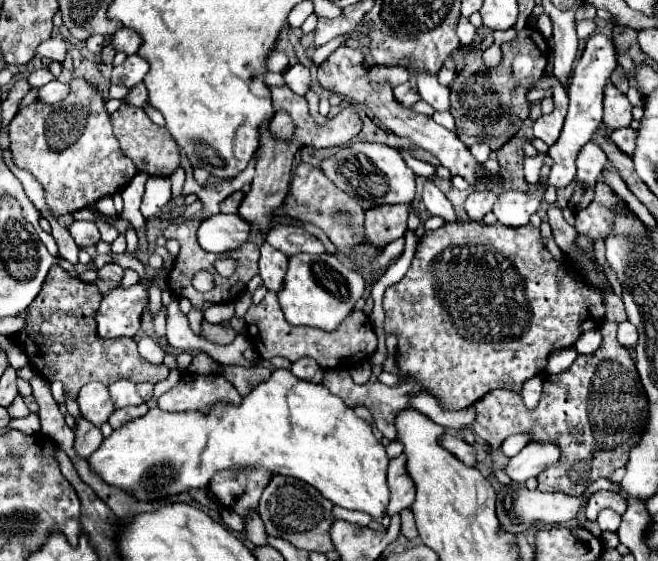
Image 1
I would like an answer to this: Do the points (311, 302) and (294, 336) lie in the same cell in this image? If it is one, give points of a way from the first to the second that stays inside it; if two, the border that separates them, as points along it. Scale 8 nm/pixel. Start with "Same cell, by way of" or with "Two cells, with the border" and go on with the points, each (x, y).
Two cells, with the border (277, 294), (286, 321), (294, 327), (313, 327), (327, 332), (336, 331), (353, 311)

